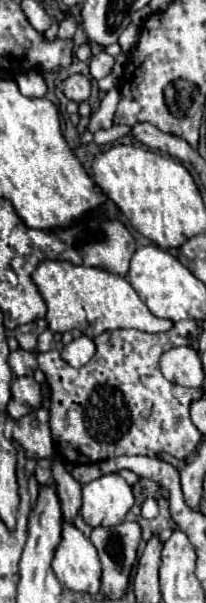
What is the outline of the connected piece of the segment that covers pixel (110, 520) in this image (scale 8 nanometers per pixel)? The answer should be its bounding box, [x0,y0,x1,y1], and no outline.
[82,474,134,528]

